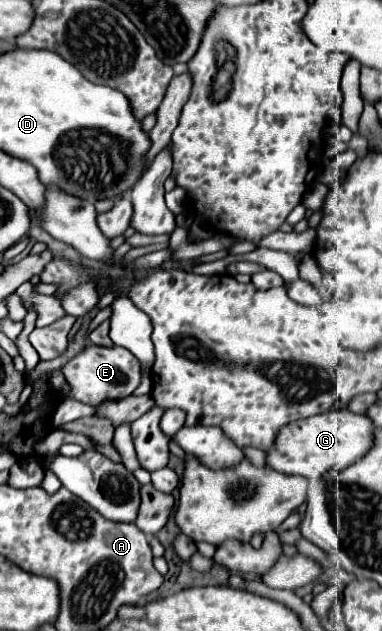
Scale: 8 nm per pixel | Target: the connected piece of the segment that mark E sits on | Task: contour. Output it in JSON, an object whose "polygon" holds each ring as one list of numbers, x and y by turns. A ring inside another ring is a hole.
{"polygon":[[87,344,73,360,63,366,63,376,71,386,71,398,83,404,101,404,103,400,119,400,129,396,141,382,139,360,123,346,97,346]]}

